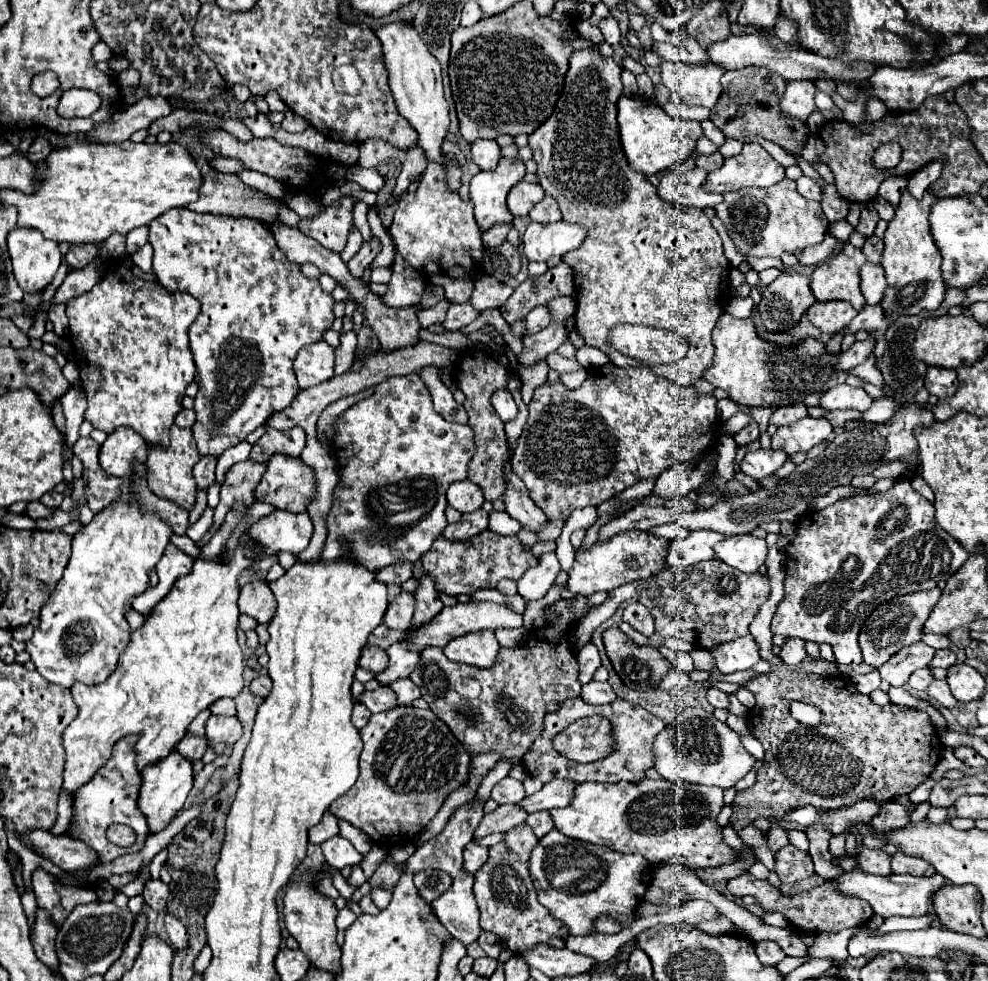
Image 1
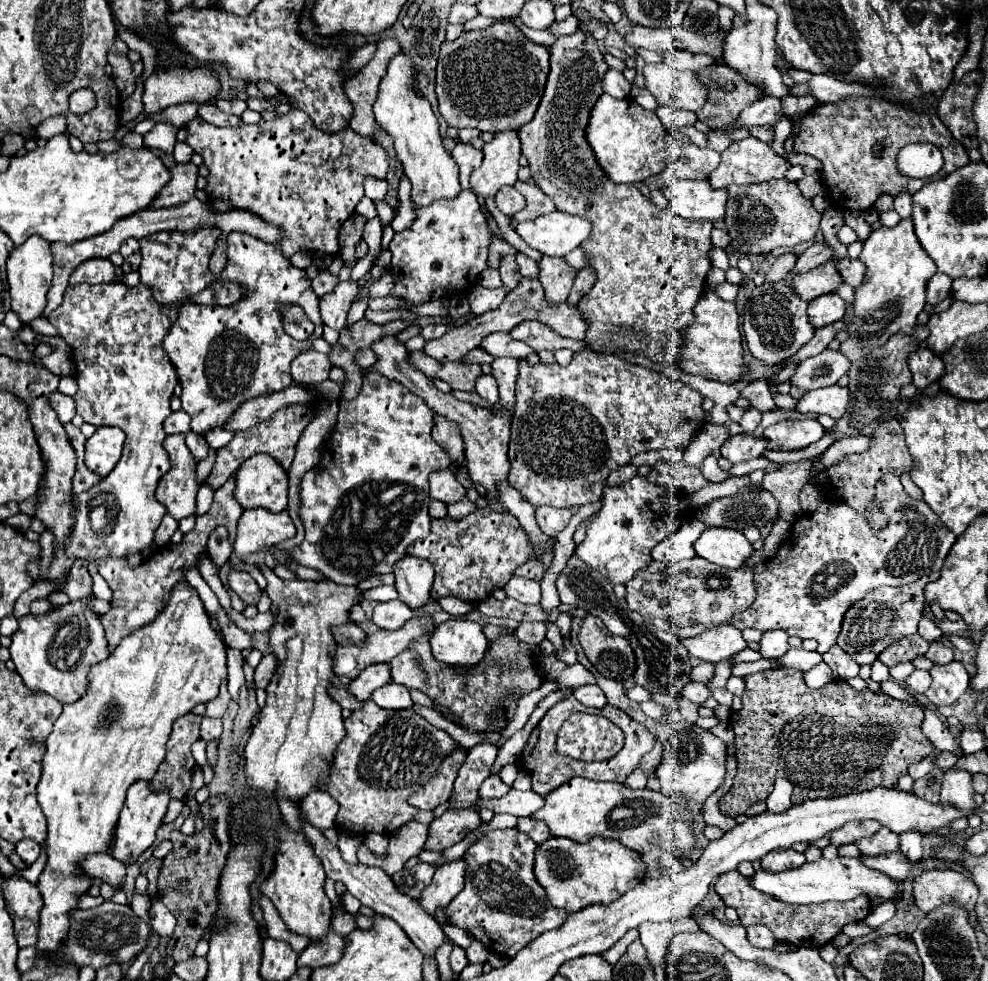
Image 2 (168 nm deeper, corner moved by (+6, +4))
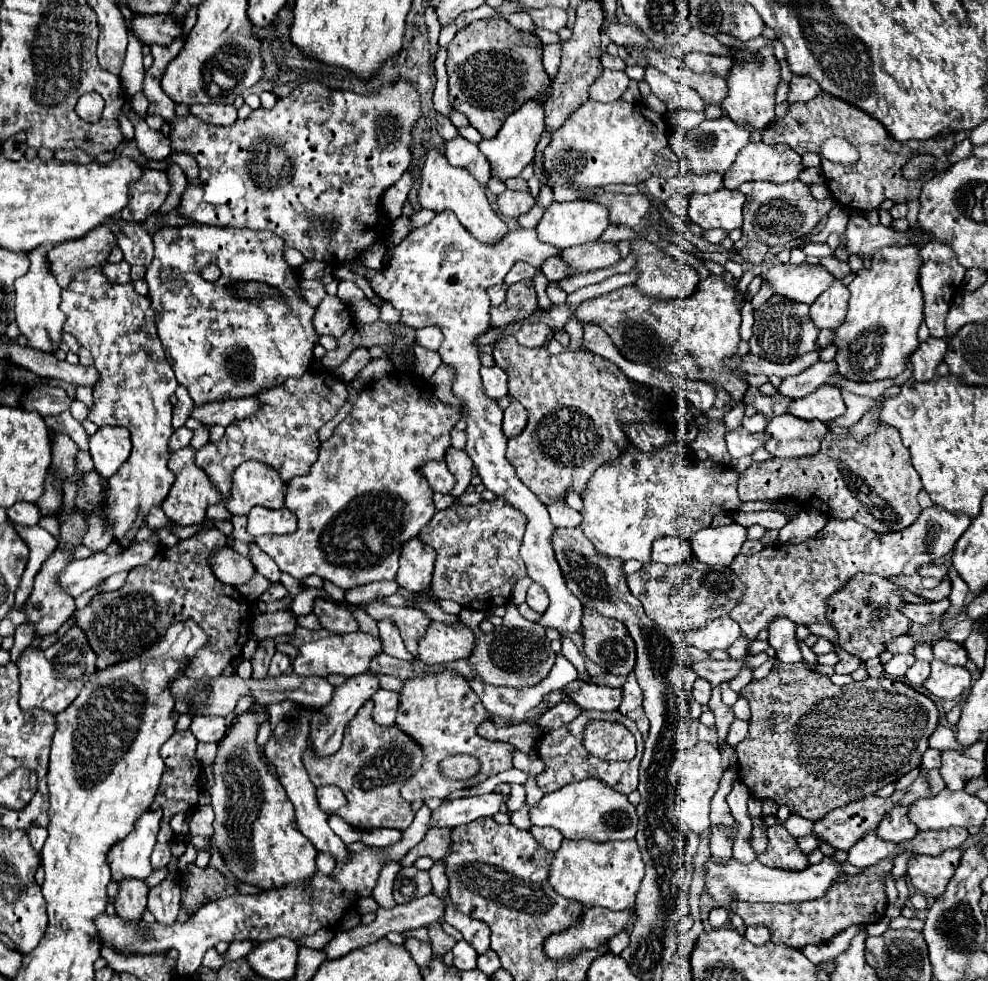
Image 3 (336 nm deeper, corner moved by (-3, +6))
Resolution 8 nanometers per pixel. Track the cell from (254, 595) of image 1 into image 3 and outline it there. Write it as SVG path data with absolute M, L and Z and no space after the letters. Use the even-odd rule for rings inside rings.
M229 547L215 549L209 555L209 565L211 565L213 575L221 583L227 583L227 585L233 585L233 587L239 587L239 585L247 583L249 577L255 573L249 559L239 555L237 551L233 551Z

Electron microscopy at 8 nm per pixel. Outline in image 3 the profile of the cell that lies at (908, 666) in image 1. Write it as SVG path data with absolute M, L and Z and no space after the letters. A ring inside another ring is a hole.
M907 635L895 637L893 641L887 643L887 651L891 651L893 655L897 655L897 653L911 653L913 647L915 647L915 641L911 637L907 637Z

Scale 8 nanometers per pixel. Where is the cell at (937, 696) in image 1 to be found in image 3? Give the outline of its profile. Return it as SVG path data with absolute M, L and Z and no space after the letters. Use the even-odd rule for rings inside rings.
M915 661L915 663L911 665L911 669L905 673L905 679L907 679L911 685L921 685L927 675L929 675L929 663L927 663L927 661Z

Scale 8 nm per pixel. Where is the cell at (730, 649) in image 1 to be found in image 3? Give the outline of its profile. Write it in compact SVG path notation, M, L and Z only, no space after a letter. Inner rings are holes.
M721 617L715 621L709 621L705 627L687 631L685 643L693 645L701 651L713 651L713 649L727 649L733 645L733 641L741 635L739 625L731 617Z

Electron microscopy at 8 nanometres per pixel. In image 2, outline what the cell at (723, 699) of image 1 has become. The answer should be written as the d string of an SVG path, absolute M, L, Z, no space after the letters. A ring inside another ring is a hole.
M688 683L684 689L682 689L682 697L690 699L692 703L696 705L702 705L708 697L710 697L710 691L704 683Z

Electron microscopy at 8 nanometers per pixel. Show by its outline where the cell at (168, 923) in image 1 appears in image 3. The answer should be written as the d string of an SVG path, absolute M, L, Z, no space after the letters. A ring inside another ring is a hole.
M171 873L167 875L159 885L149 889L149 901L147 909L155 915L159 923L173 923L177 919L179 907L181 907L181 887L179 887L179 875Z

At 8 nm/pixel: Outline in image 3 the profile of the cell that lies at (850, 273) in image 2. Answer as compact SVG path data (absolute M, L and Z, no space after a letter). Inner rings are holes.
M827 257L827 259L819 259L819 265L823 265L835 279L843 279L845 275L849 275L851 273L851 269L849 269L849 265L847 263L843 263L843 261L839 261L839 259L835 259L835 257Z

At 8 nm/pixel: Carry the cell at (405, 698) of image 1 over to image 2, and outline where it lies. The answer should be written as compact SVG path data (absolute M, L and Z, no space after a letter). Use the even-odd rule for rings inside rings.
M388 683L380 689L376 689L372 693L372 701L376 701L384 709L410 709L412 707L410 689L396 685L396 683Z

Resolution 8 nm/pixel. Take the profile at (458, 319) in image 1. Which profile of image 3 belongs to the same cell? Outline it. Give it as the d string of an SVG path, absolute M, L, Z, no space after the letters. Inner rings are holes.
M433 327L419 329L415 335L415 343L429 349L429 351L437 351L441 345L441 333L437 333L437 329L433 329Z

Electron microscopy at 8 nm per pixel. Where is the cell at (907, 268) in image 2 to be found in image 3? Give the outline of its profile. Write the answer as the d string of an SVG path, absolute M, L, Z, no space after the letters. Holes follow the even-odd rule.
M905 245L905 249L875 249L869 269L861 269L851 281L847 315L835 329L835 337L831 341L837 347L837 373L845 379L895 379L907 369L909 357L919 347L917 329L923 323L923 299L921 289L917 287L917 269L921 267L921 259L917 257L917 249L919 247L915 245Z

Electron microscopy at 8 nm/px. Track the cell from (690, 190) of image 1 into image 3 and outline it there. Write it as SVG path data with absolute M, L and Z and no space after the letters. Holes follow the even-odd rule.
M725 187L709 195L693 193L689 203L689 217L703 229L723 229L731 233L733 229L741 229L743 225L743 203L743 193L729 191Z

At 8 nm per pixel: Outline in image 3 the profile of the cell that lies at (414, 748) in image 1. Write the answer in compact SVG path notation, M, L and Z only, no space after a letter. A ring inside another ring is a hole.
M367 701L355 717L349 721L343 737L343 747L333 757L317 759L311 751L305 753L303 763L311 782L317 787L337 785L345 789L347 805L337 809L343 821L359 831L391 827L407 829L415 817L411 805L399 795L401 785L421 767L421 749L409 741L403 733L397 733L393 727L381 727L371 721L373 703Z

